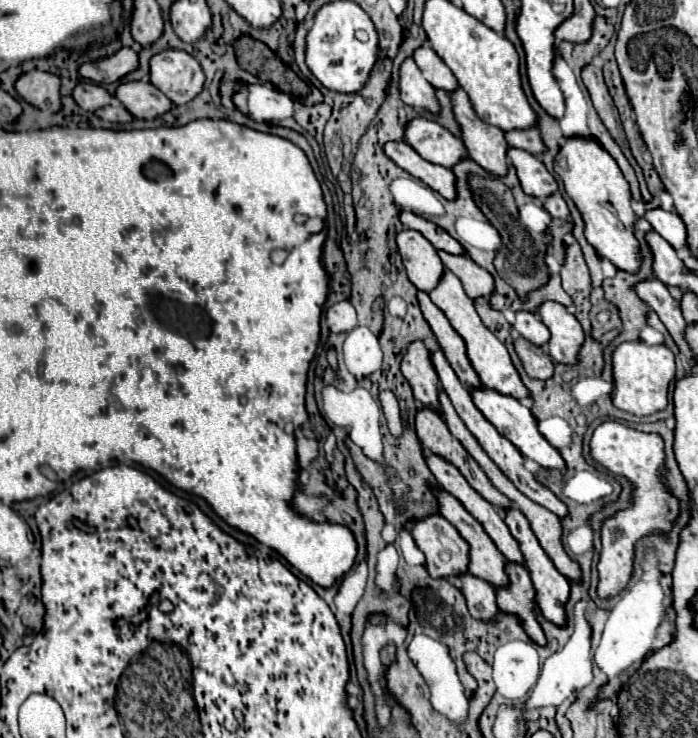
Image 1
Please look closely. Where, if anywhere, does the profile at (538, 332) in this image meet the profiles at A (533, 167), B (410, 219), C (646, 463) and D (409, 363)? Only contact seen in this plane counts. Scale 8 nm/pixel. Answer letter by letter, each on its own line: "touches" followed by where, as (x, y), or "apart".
A: apart
B: apart
C: apart
D: apart

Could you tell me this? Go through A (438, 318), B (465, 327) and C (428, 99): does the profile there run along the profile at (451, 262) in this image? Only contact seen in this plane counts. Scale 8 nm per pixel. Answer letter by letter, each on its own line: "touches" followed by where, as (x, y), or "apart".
A: apart
B: touches (461, 285)
C: apart

